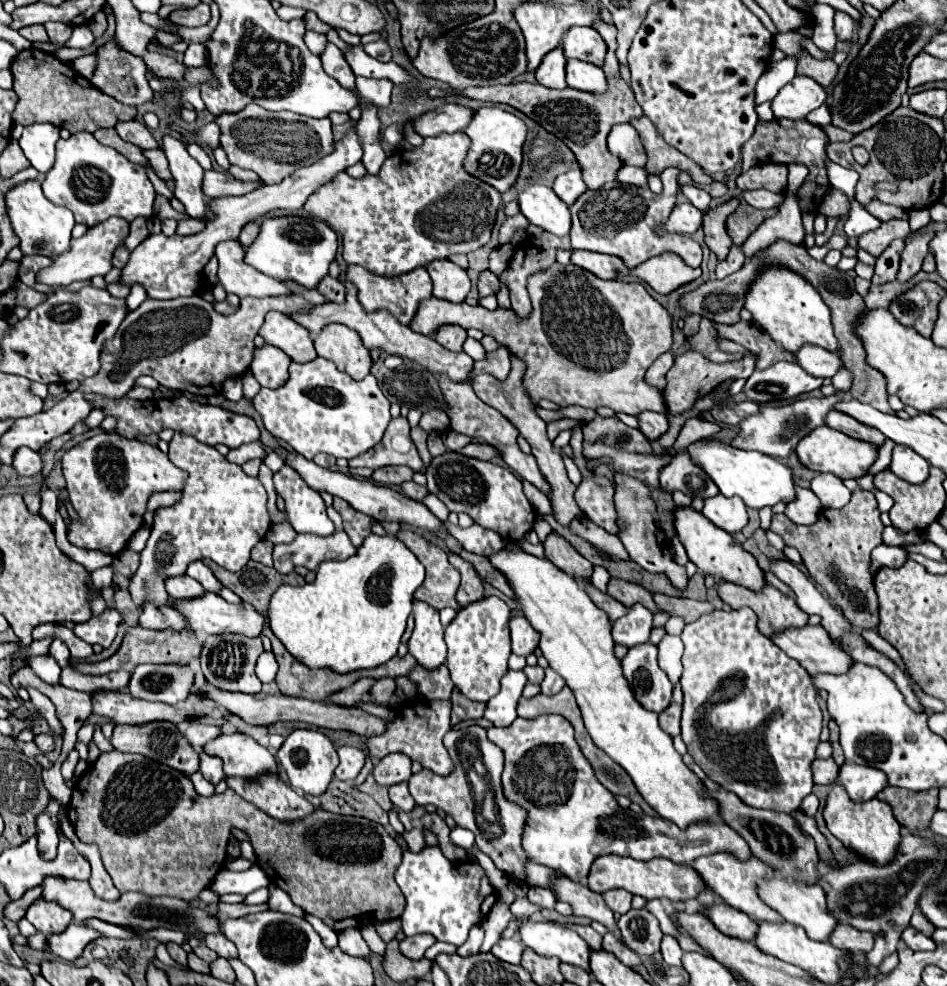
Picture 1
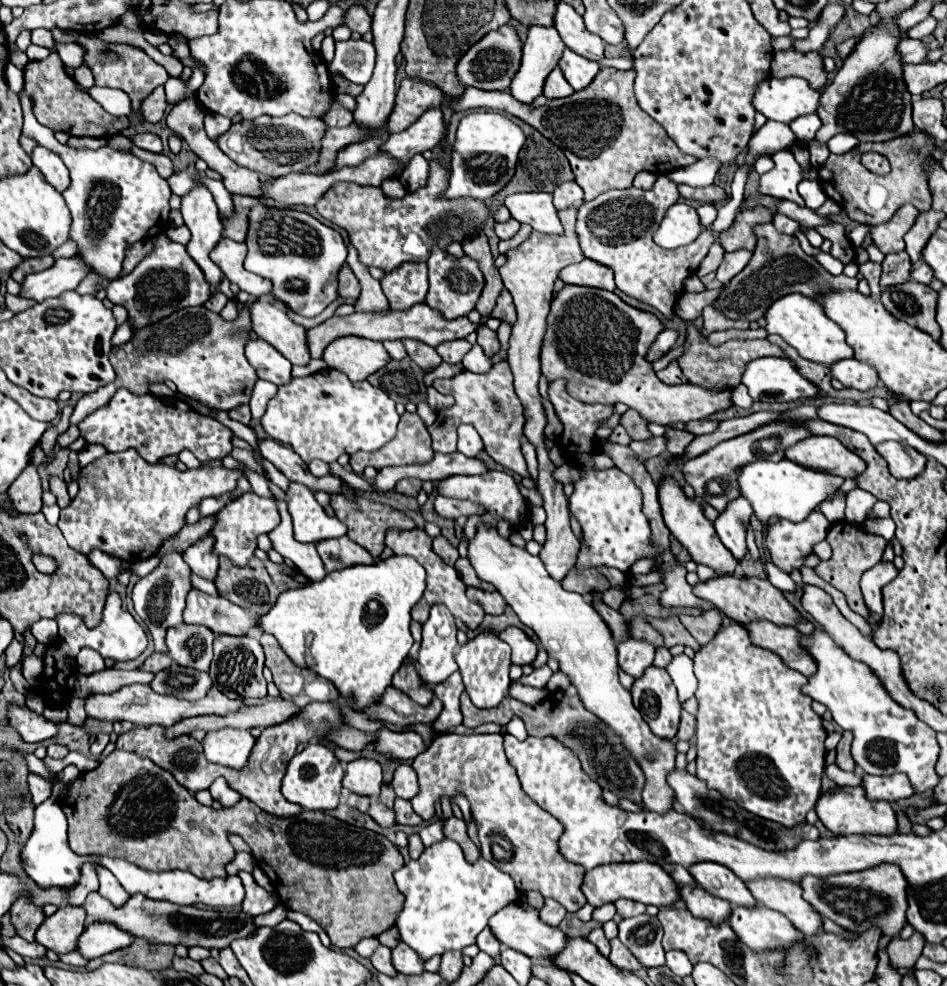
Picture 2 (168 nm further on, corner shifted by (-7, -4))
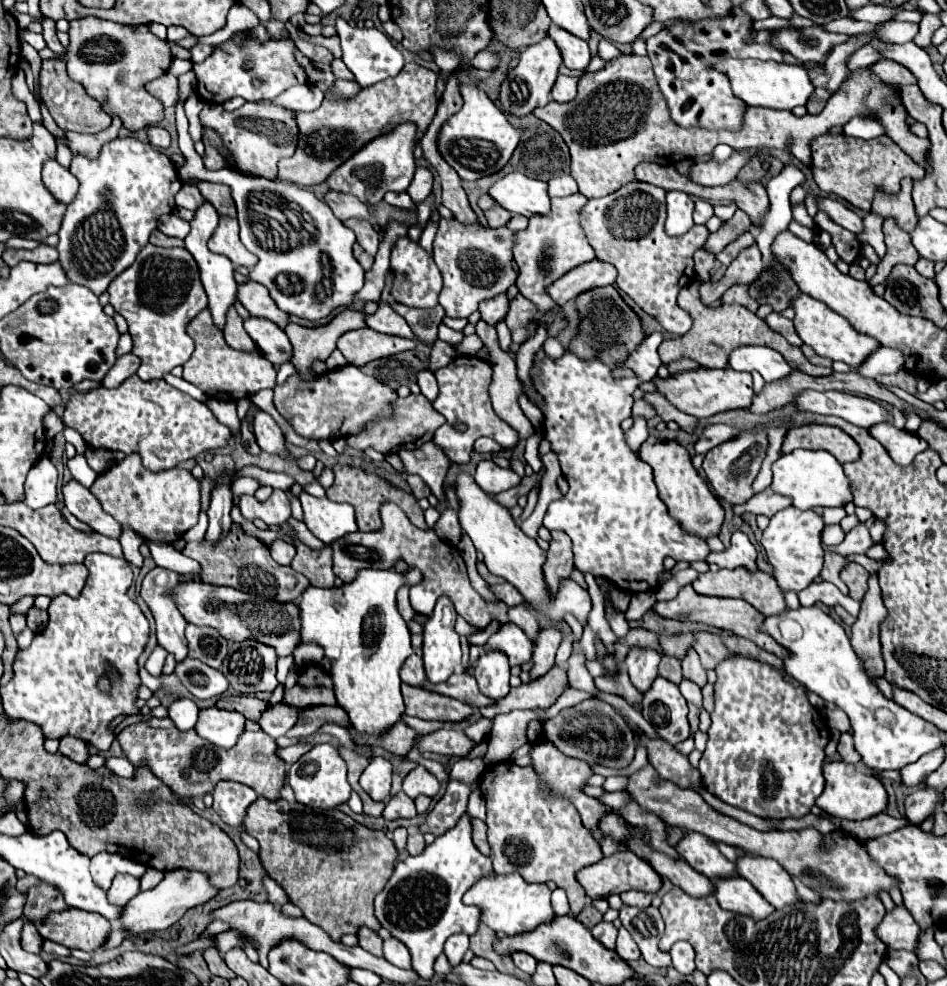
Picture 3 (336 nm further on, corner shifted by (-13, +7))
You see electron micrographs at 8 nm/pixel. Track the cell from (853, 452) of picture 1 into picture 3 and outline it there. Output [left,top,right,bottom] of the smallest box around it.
[781,425,859,463]

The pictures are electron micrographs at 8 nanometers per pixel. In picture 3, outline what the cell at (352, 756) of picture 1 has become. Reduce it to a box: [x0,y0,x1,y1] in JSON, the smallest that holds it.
[359,757,391,803]

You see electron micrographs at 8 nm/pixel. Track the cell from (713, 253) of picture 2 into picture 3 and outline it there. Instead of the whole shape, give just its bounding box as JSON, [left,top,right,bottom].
[695,249,715,281]

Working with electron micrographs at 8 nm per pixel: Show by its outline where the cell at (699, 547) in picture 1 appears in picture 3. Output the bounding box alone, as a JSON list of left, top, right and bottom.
[637,435,723,539]

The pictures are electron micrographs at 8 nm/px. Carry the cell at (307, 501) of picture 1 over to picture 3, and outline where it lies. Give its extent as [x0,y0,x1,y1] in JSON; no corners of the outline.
[299,493,357,545]

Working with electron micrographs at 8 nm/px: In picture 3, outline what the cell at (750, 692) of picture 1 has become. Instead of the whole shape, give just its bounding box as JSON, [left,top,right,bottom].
[699,655,831,819]

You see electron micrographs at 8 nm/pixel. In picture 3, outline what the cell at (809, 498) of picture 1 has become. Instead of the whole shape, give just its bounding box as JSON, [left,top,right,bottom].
[761,507,825,593]

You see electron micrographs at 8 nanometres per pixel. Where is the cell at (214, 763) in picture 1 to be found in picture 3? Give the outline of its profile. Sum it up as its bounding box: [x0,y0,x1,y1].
[213,781,257,827]

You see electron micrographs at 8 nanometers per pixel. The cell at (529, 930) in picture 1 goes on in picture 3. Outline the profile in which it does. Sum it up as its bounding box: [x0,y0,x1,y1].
[463,873,555,935]

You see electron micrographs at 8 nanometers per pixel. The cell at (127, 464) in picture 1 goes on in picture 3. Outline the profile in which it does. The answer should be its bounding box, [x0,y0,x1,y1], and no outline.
[91,453,201,543]

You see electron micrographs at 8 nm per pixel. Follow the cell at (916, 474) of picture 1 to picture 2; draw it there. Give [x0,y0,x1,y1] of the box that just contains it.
[875,442,927,478]

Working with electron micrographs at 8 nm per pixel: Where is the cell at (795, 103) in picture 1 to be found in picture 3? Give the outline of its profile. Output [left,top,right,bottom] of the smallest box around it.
[711,59,813,109]

